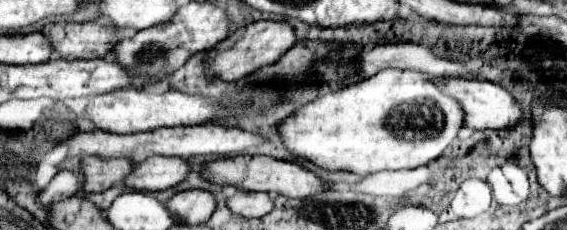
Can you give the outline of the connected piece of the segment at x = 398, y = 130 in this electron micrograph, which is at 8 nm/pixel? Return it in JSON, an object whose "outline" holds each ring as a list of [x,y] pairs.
{"outline":[[[380,70],[372,78],[344,84],[342,88],[316,98],[294,110],[284,122],[278,124],[282,144],[298,160],[312,162],[328,172],[352,172],[358,176],[376,174],[382,170],[414,170],[436,160],[456,138],[464,114],[454,98],[448,98],[432,86],[424,74],[414,70]]]}

